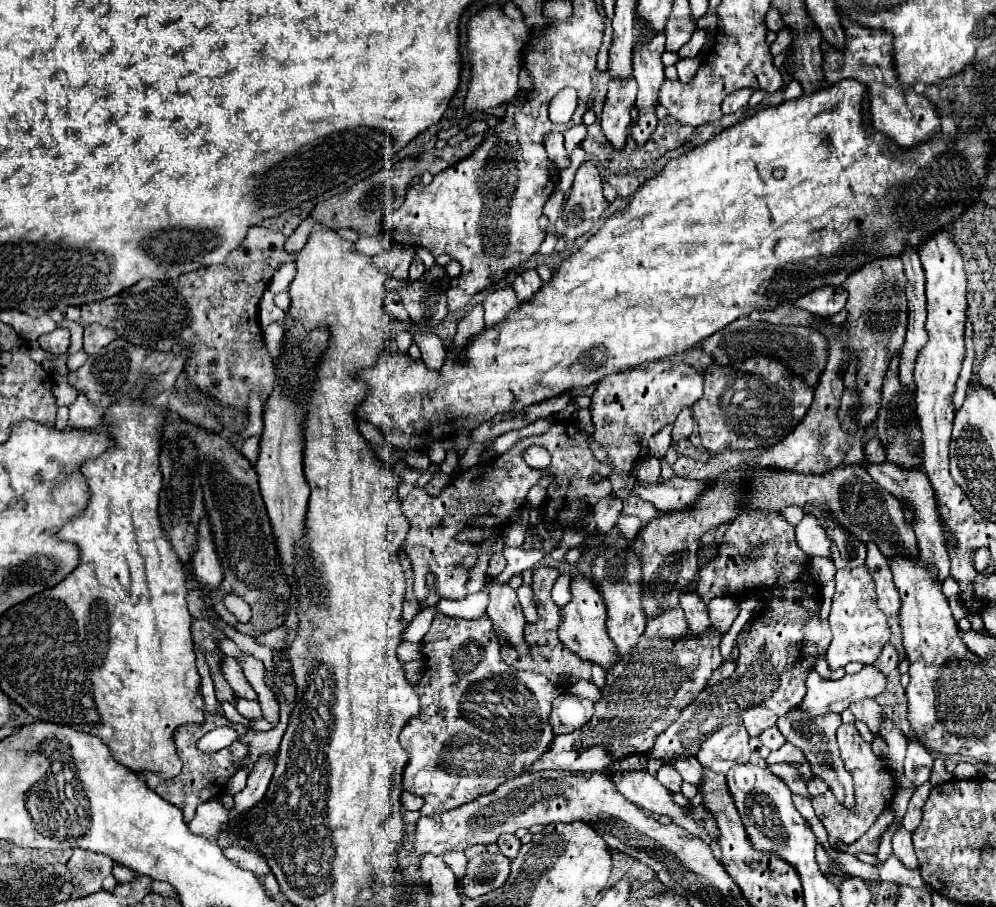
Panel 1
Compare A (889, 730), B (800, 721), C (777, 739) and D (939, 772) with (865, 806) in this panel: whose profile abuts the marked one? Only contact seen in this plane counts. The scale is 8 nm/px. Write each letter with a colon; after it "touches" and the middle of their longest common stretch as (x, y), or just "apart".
A: touches (890, 771)
B: touches (847, 770)
C: apart
D: apart

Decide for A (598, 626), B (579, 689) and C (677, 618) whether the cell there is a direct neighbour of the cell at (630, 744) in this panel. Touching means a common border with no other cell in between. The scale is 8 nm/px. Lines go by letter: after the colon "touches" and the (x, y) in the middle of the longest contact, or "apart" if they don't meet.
A: touches (615, 665)
B: touches (601, 697)
C: touches (666, 638)

